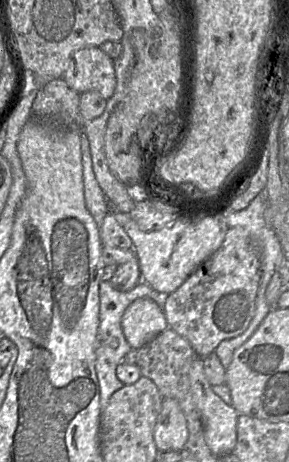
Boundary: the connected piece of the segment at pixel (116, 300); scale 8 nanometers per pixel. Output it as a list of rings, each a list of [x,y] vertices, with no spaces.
[[[110,280],[100,282],[99,327],[95,344],[95,370],[99,382],[101,410],[105,409],[111,395],[124,386],[116,376],[116,367],[122,363],[125,355],[132,349],[122,331],[121,319],[124,311],[133,301],[138,298],[149,298],[156,302],[163,310],[166,296],[167,294],[161,294],[153,290],[144,281],[140,281],[133,289],[129,291],[119,291],[115,289],[110,283]]]

